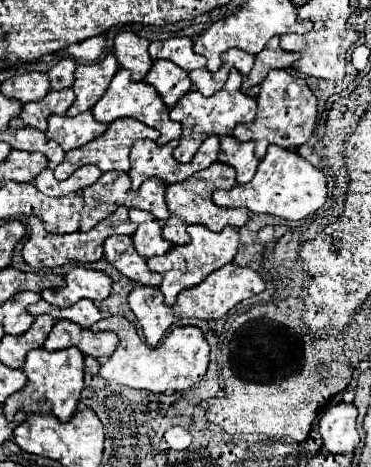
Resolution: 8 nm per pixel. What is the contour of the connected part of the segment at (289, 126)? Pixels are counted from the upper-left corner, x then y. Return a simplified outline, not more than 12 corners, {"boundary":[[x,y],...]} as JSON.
{"boundary":[[270,71],[256,121],[234,137],[296,149],[312,137],[318,103],[304,79]]}

